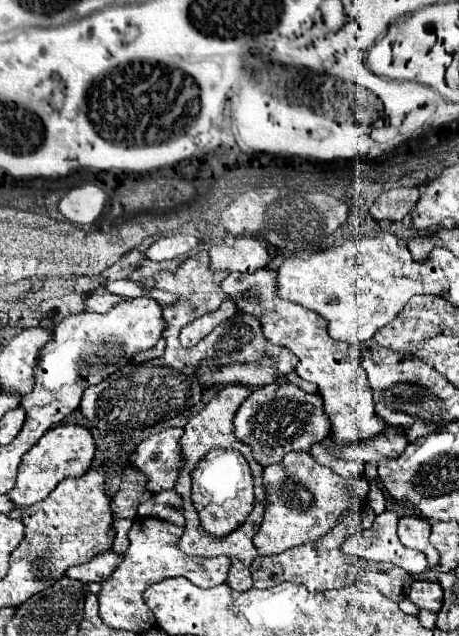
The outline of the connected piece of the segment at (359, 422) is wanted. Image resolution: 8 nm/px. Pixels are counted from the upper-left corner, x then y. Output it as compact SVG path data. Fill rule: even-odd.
M260 268L252 274L248 272L230 272L222 280L222 290L236 300L238 310L244 314L260 316L264 336L280 346L290 348L298 356L296 374L304 380L310 380L318 386L318 392L324 400L324 410L330 418L330 432L336 444L348 446L356 440L376 438L384 428L384 420L374 412L372 402L372 388L368 384L362 354L356 346L332 340L326 334L326 320L312 310L302 308L300 304L282 300L276 294L274 286L274 270Z

